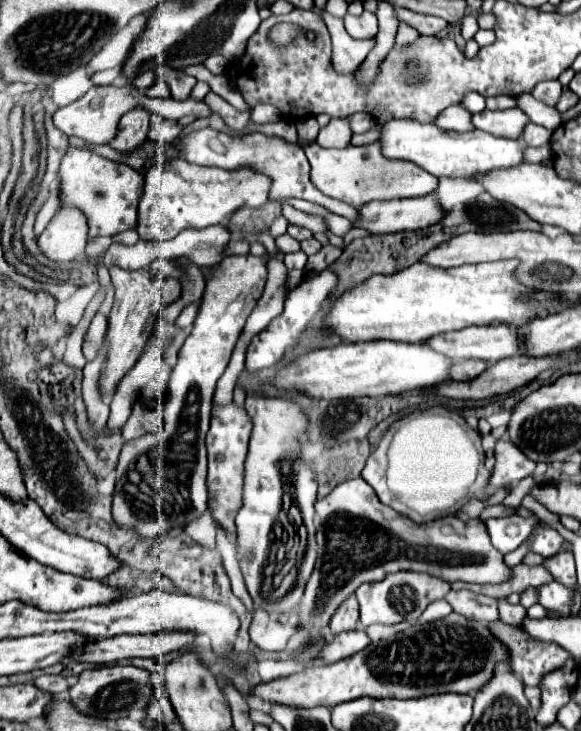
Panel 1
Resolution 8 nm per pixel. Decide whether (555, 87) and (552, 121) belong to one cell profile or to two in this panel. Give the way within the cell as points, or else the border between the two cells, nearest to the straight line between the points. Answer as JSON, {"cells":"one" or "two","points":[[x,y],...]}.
{"cells":"two","points":[[530,93],[535,99],[538,99],[539,101],[546,103],[547,105],[555,106]]}

